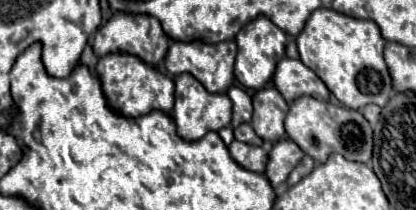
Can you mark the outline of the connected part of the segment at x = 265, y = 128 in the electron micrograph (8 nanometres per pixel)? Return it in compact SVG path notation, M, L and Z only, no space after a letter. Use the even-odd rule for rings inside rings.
M265 86L253 96L253 120L251 126L265 142L277 142L285 136L283 120L287 116L287 102L277 88Z

